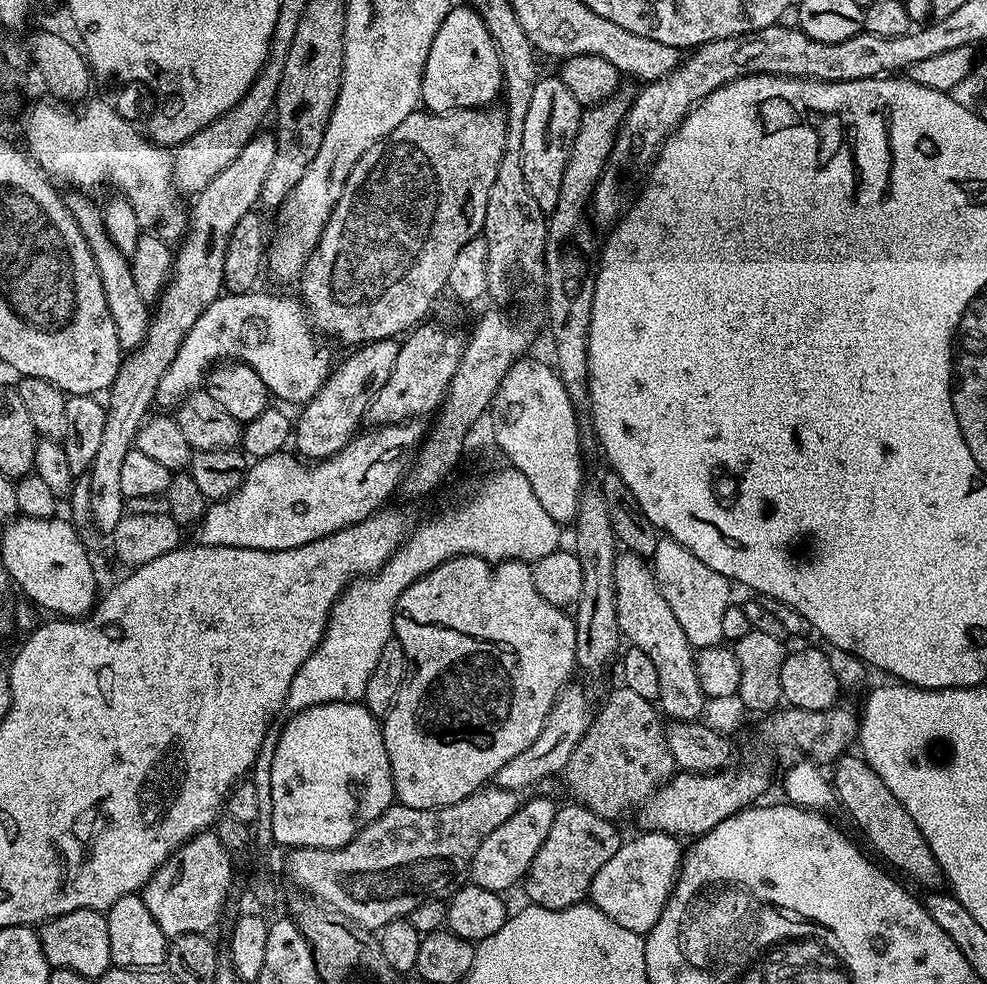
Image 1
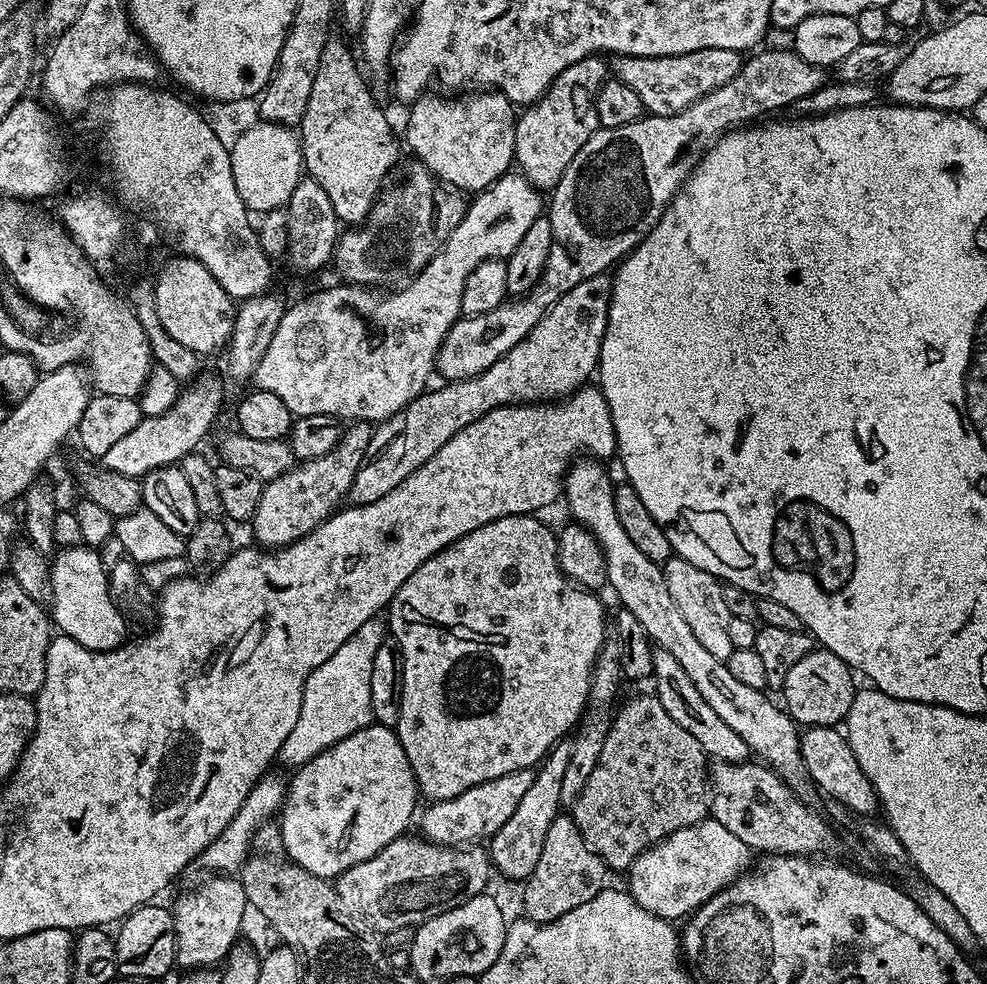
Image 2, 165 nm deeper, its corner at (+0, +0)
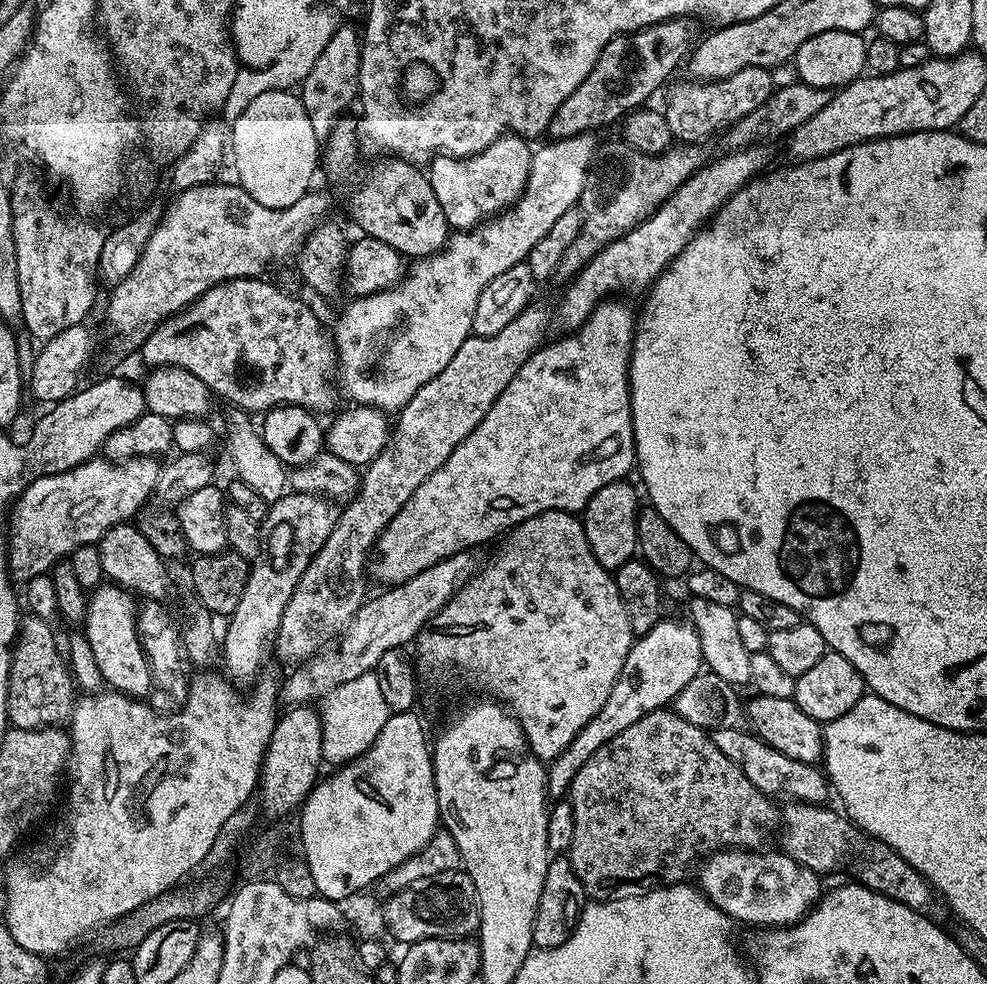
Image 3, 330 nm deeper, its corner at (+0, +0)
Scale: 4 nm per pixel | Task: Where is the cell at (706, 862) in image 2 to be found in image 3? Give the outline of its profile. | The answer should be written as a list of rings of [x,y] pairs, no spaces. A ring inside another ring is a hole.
[[[725,849],[715,852],[701,863],[698,887],[708,900],[737,923],[760,924],[764,928],[789,927],[811,911],[824,892],[819,873],[797,864],[783,852],[761,852],[747,849]]]

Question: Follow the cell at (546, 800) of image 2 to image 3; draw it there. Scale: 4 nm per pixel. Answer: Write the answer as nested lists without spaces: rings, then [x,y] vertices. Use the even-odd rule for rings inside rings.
[[[662,618],[654,630],[633,643],[630,654],[626,654],[626,662],[622,662],[618,682],[614,682],[614,690],[610,690],[610,698],[606,698],[606,706],[602,706],[602,710],[598,710],[598,714],[594,714],[594,718],[582,726],[574,742],[570,742],[570,746],[566,746],[566,750],[562,750],[562,754],[547,765],[549,797],[563,797],[572,784],[574,774],[582,770],[582,766],[607,740],[622,734],[626,726],[634,726],[638,718],[673,703],[682,688],[701,673],[704,655],[698,634],[691,623],[681,620]]]

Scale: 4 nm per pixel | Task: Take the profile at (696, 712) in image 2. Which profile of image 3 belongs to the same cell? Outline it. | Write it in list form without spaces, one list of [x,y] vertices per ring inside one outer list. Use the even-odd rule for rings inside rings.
[[[715,729],[711,733],[714,746],[758,786],[758,790],[763,792],[769,798],[776,796],[788,796],[789,801],[799,802],[801,804],[818,804],[823,805],[827,796],[830,796],[830,781],[823,771],[816,764],[807,764],[798,762],[798,758],[786,758],[782,750],[774,750],[765,740],[761,740],[755,732],[751,730],[730,730]]]

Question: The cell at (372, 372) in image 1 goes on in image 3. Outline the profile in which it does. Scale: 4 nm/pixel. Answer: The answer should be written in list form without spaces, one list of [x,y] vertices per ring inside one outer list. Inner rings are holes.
[[[289,491],[269,503],[268,512],[260,524],[263,555],[249,567],[246,590],[242,590],[242,599],[238,606],[234,606],[227,621],[224,638],[222,634],[222,667],[227,679],[243,686],[251,685],[261,675],[264,659],[273,655],[282,614],[306,566],[310,566],[312,556],[318,554],[326,538],[330,538],[330,530],[334,530],[340,513],[341,509],[333,501],[305,492]]]

